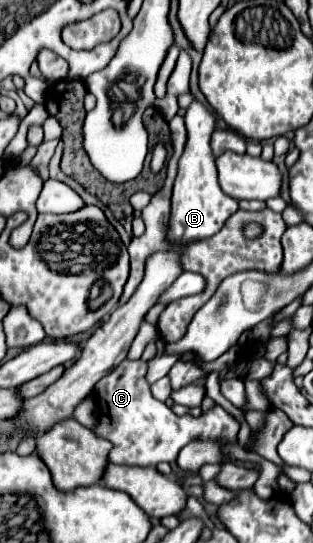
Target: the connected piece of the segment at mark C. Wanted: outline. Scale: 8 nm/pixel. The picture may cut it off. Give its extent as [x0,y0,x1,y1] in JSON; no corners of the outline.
[93,360,249,466]

